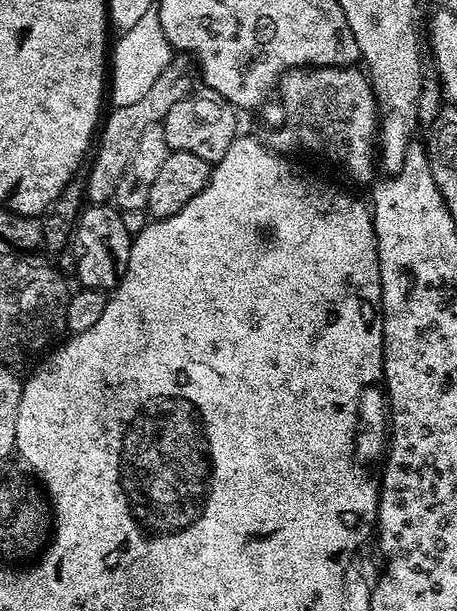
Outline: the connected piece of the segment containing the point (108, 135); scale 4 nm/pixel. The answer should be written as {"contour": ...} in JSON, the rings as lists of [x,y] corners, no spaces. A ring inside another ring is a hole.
{"contour":[[[174,60],[165,68],[163,75],[155,79],[151,91],[147,91],[147,95],[139,99],[139,103],[131,103],[131,107],[116,107],[110,117],[108,114],[104,118],[95,141],[95,152],[92,154],[93,166],[89,169],[89,177],[84,178],[85,195],[92,204],[103,205],[112,202],[115,187],[119,187],[119,179],[123,179],[123,171],[127,171],[135,147],[139,147],[139,135],[143,135],[147,127],[162,124],[167,111],[171,111],[175,103],[190,96],[192,89],[189,88],[192,87],[193,81],[189,78],[188,67],[180,60]]]}

